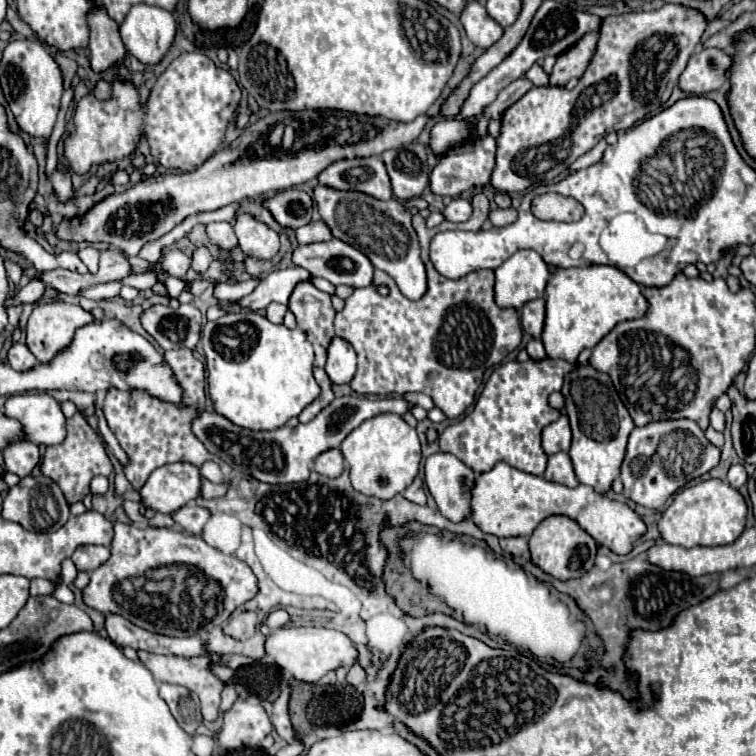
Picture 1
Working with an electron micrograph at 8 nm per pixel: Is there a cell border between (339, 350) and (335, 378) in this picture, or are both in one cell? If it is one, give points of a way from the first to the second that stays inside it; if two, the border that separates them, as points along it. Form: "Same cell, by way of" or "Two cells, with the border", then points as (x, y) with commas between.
Same cell, by way of (341, 373)

